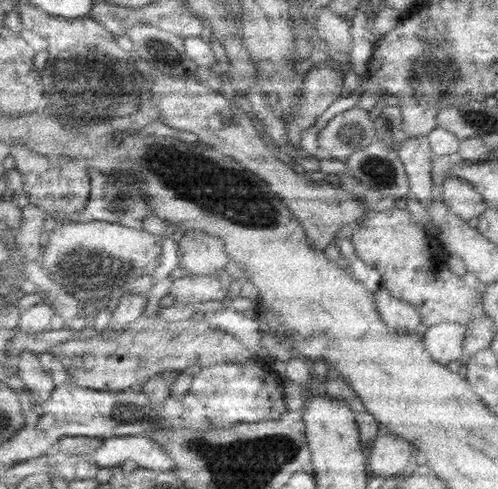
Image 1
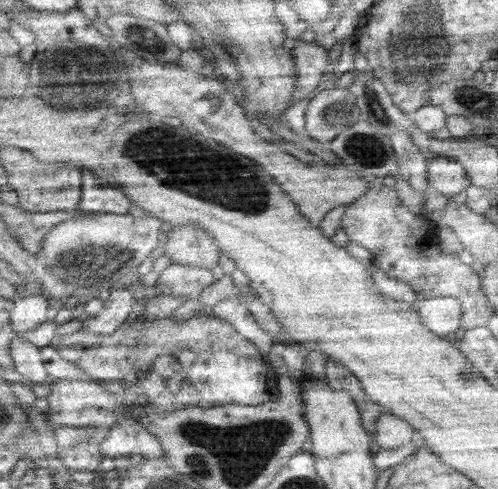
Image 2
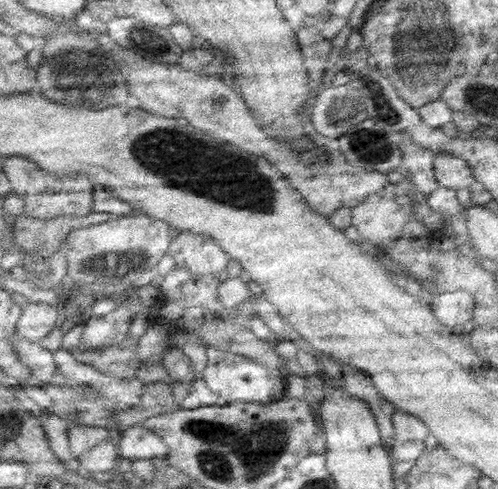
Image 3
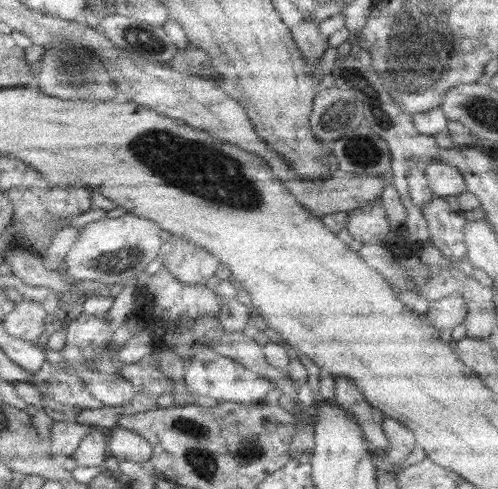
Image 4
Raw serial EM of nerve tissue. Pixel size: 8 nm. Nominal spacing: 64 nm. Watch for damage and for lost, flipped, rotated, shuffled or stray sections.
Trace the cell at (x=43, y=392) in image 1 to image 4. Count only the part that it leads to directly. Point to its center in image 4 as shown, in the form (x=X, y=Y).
(x=33, y=358)

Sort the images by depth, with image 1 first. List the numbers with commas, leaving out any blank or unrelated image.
1, 2, 3, 4

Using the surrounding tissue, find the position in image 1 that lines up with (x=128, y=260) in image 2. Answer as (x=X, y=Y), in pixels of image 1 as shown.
(x=135, y=271)

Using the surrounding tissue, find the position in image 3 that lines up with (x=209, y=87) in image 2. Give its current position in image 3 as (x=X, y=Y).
(x=214, y=87)

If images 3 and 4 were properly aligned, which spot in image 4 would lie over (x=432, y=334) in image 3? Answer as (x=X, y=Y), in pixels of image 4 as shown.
(x=421, y=340)

